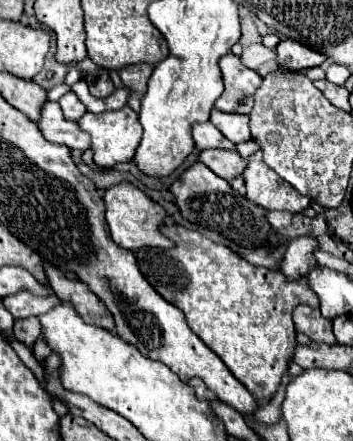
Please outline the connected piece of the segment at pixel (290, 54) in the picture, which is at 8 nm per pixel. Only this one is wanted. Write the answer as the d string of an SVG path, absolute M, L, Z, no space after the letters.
M280 41L278 47L278 63L280 67L288 69L288 71L302 71L302 69L310 69L316 65L322 65L326 59L322 57L322 53L312 51L304 45L300 45L298 41Z

